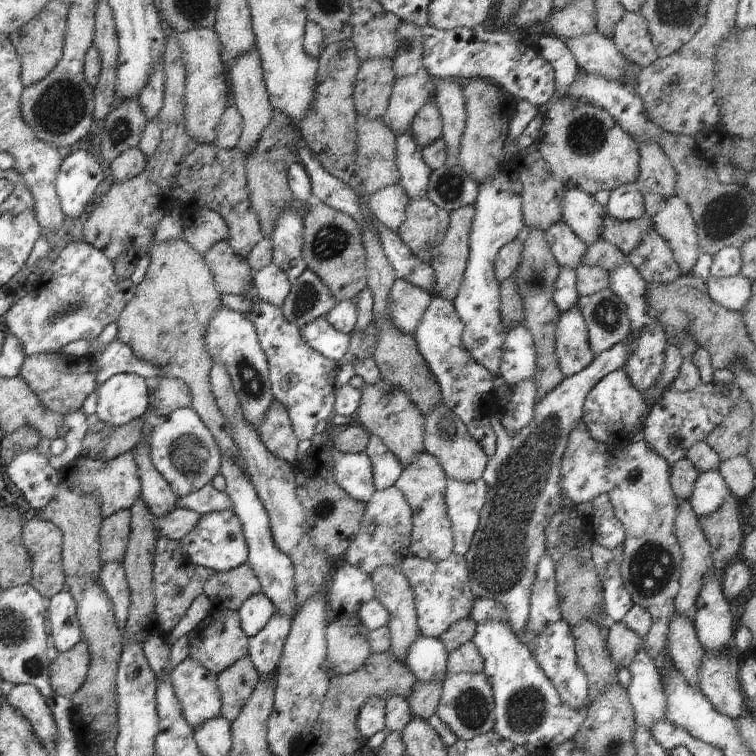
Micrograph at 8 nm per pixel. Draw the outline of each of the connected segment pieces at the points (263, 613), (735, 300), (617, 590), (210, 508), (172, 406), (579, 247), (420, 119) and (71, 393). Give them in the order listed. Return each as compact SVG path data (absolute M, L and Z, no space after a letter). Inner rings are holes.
M262 593L246 598L238 610L241 628L246 636L250 638L258 634L275 612L272 602Z
M741 275L724 278L710 276L705 282L710 298L727 310L742 313L750 300L752 283Z
M619 561L606 568L601 580L603 608L609 622L621 622L624 616L633 608L630 594L626 592L624 582L619 572Z
M211 483L202 486L200 490L186 494L186 496L180 496L177 506L200 515L220 510L232 510L232 502L225 492L215 490Z
M161 376L158 378L156 390L149 396L149 406L155 418L169 414L178 408L191 407L191 395L186 382L178 378Z
M563 221L548 226L544 236L559 267L576 269L576 266L581 265L587 245Z
M431 99L418 110L411 125L412 136L418 142L418 146L424 148L439 140L441 138L441 125L438 106Z
M45 353L28 356L20 370L20 377L28 384L28 387L36 394L42 406L46 410L60 415L81 410L81 405L86 398L96 391L98 382L98 368L86 357L74 357L58 353Z

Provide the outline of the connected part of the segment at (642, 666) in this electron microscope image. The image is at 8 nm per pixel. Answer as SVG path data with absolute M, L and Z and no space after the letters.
M643 647L638 650L627 670L631 674L631 680L626 690L634 710L635 724L651 730L654 724L667 720L661 675L652 656Z

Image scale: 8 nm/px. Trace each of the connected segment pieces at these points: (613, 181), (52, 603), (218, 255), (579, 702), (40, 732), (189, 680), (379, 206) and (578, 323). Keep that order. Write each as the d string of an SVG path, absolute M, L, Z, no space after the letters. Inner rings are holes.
M558 98L546 106L539 134L537 150L548 172L565 188L578 188L594 195L600 190L612 191L624 184L635 183L638 179L640 157L636 143L604 108L578 99Z
M69 591L54 594L46 601L46 608L50 645L55 646L59 653L68 652L84 640L76 615L76 602Z
M227 241L214 244L204 255L212 272L218 292L224 295L242 295L253 286L254 271L244 258L240 258Z
M565 621L554 622L542 630L542 634L534 636L534 640L529 640L527 628L525 634L519 639L527 648L532 648L531 654L538 667L546 674L551 684L554 684L558 696L566 706L572 710L587 708L591 703L588 697L588 680L586 674L577 663L577 654L575 650L574 636L570 632L570 627Z
M3 681L1 688L3 699L30 722L33 732L43 746L56 742L58 728L44 702L44 697L34 686Z
M187 658L169 675L172 690L178 698L182 718L193 731L212 718L221 717L221 695L217 676L200 662Z
M399 185L386 186L367 197L369 210L383 226L397 232L406 220L406 208L411 202Z
M577 307L561 312L555 336L554 354L558 358L558 368L563 378L578 374L594 361L595 355L588 343L587 327Z

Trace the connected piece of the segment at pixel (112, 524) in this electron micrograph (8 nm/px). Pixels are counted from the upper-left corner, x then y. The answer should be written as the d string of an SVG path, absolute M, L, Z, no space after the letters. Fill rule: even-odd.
M129 509L104 518L99 529L99 556L103 564L122 562L130 542L130 520Z

